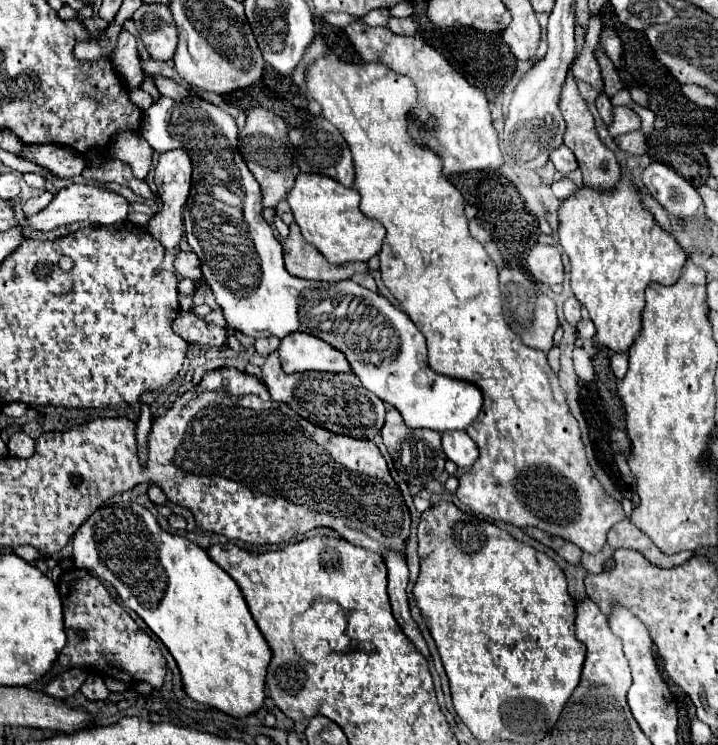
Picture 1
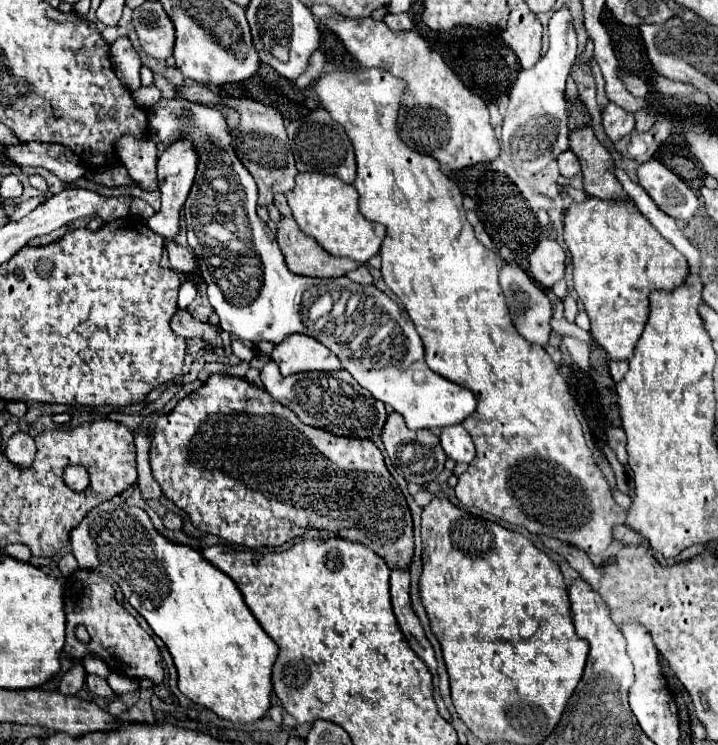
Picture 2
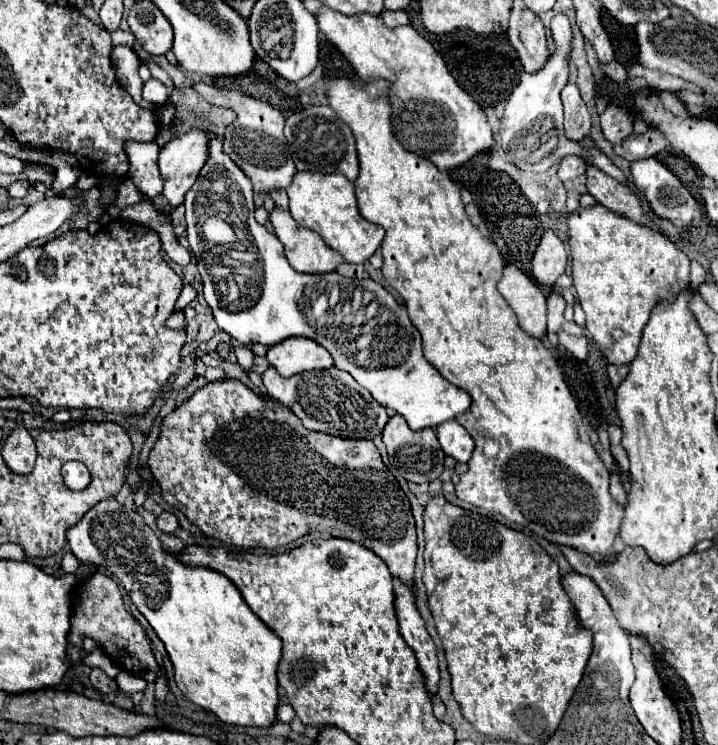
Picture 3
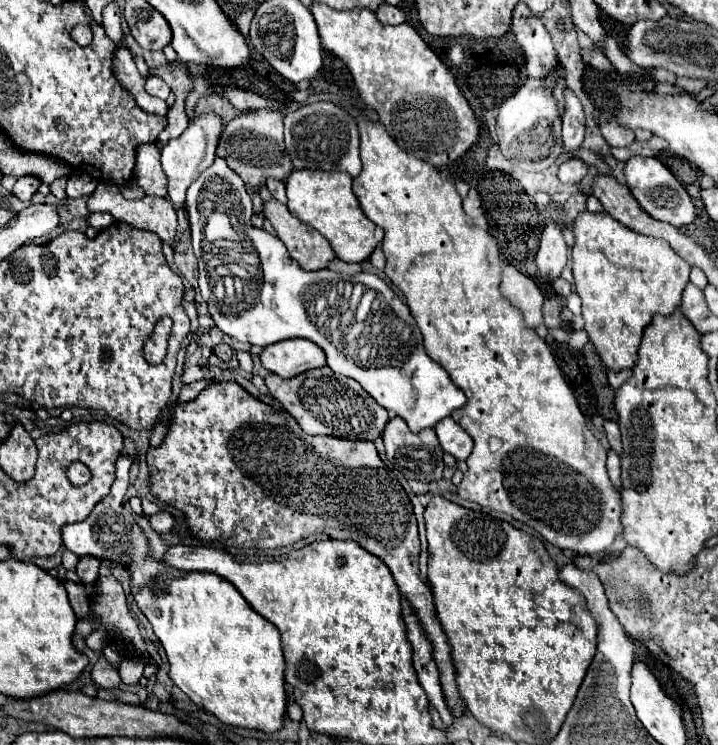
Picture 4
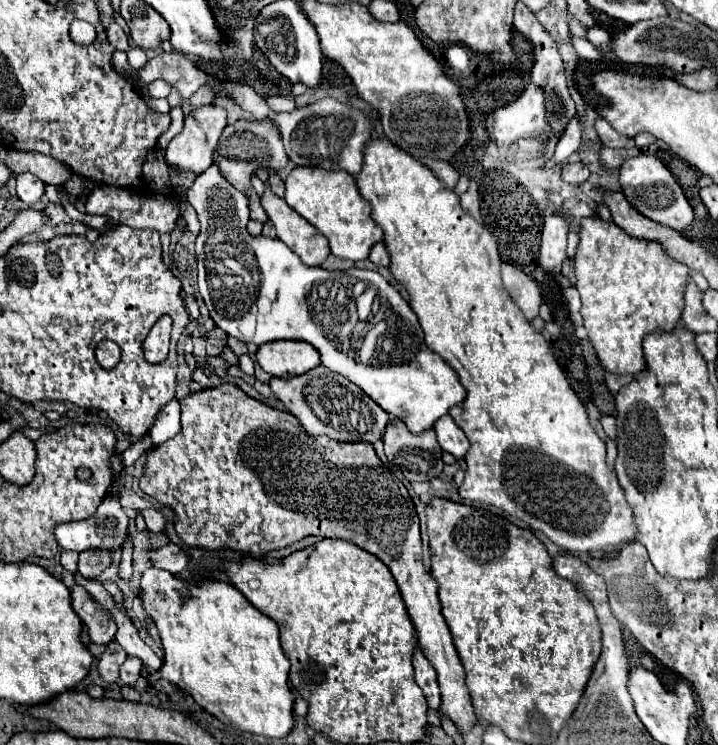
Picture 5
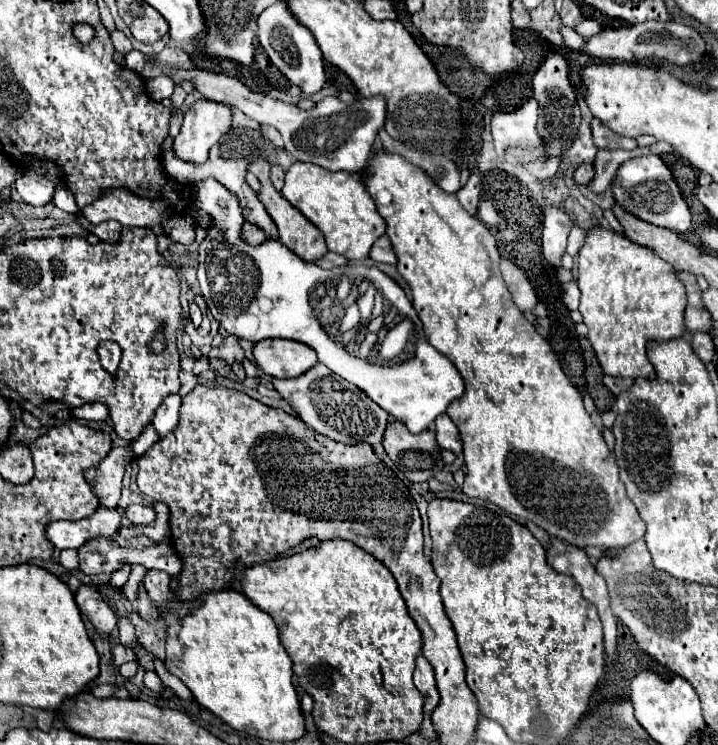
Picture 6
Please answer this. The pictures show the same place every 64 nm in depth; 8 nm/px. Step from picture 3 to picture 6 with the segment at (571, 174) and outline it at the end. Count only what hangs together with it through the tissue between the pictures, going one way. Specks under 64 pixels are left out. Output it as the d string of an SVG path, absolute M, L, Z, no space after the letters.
M580 164L572 174L576 184L588 184L594 178L594 168L590 164Z

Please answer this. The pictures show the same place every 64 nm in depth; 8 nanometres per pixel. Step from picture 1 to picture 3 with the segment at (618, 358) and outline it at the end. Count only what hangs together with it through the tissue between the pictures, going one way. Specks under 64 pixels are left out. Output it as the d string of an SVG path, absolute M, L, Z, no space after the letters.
M614 364L608 366L608 376L610 376L612 386L618 386L624 380L626 374L628 374L628 366L626 364L624 366L614 366Z

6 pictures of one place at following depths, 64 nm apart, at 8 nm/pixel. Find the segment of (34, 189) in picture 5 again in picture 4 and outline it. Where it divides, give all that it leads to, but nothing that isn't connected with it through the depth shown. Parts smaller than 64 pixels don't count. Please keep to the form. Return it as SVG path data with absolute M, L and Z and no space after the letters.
M22 176L22 178L18 178L18 182L14 184L12 194L26 202L26 200L30 200L30 198L36 194L38 186L40 186L40 180L36 180L34 176Z

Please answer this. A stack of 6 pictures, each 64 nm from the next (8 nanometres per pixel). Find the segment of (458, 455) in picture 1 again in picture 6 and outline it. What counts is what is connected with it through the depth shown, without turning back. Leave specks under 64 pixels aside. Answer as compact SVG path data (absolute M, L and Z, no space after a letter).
M442 414L436 418L436 436L438 436L438 444L444 450L450 450L452 454L462 454L464 444L462 444L462 436L458 432L458 428L454 426L454 422L450 420L448 414Z

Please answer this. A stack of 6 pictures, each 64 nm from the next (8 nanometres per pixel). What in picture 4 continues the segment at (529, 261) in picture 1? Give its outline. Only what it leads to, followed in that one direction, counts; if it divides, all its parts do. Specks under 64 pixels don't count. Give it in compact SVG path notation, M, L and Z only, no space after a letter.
M548 222L542 238L540 238L540 248L536 254L536 266L538 266L538 274L546 280L546 282L554 282L562 268L568 262L566 256L566 242L562 238L562 228L556 222Z

